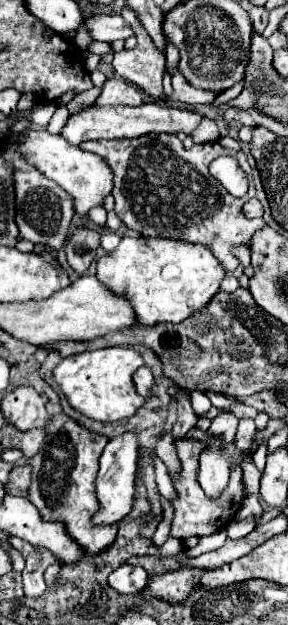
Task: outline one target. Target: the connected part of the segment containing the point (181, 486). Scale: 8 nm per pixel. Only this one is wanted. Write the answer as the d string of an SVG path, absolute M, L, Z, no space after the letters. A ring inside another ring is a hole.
M180 437L174 441L176 445L176 451L178 451L178 459L180 459L180 473L178 477L172 481L174 483L174 489L176 489L176 499L170 501L172 507L174 507L174 519L172 519L172 525L170 525L170 537L176 537L176 539L188 539L192 535L196 537L204 537L204 535L212 535L216 531L222 531L230 525L230 521L234 519L236 511L240 509L244 497L246 497L246 489L244 489L244 483L242 483L242 469L238 465L232 465L232 473L230 473L230 481L228 481L228 487L222 491L220 497L208 497L208 495L200 495L200 485L198 485L198 459L200 459L200 453L208 447L206 441L200 441L200 439L194 439L194 437Z

